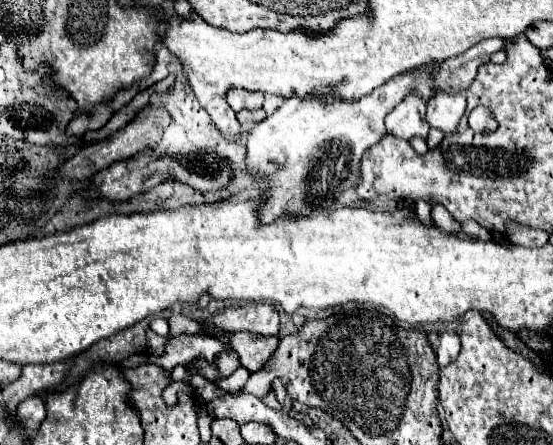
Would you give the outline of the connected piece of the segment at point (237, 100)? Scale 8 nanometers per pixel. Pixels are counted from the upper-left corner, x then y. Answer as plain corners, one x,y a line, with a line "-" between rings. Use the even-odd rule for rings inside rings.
230,91
228,103
236,111
240,109
258,109
264,103
264,93
248,93
248,91

